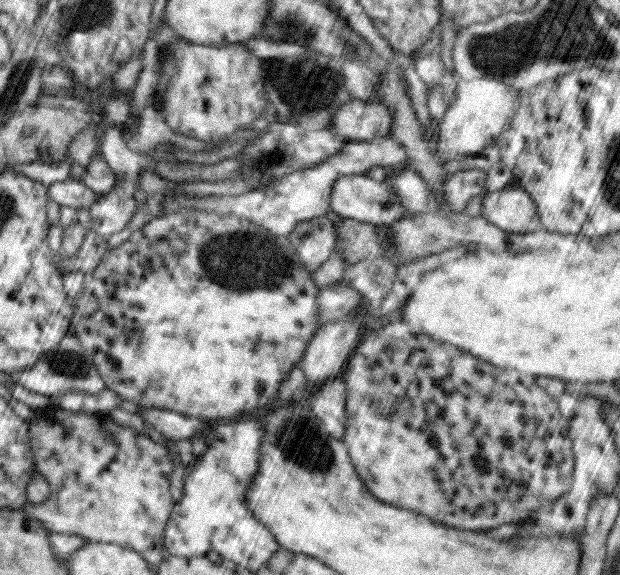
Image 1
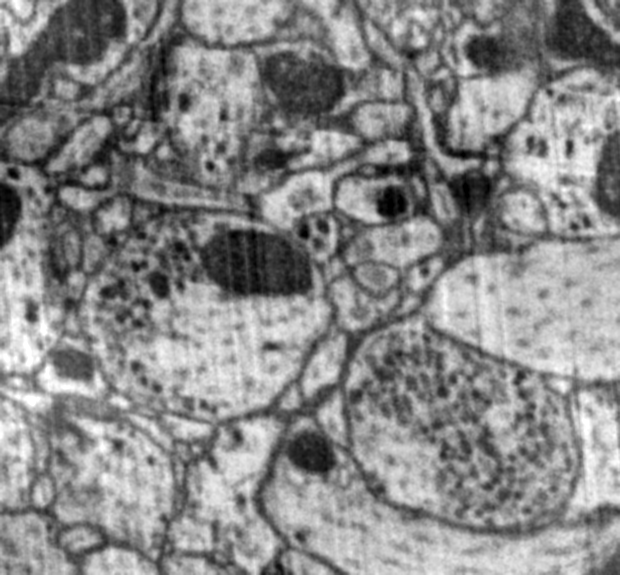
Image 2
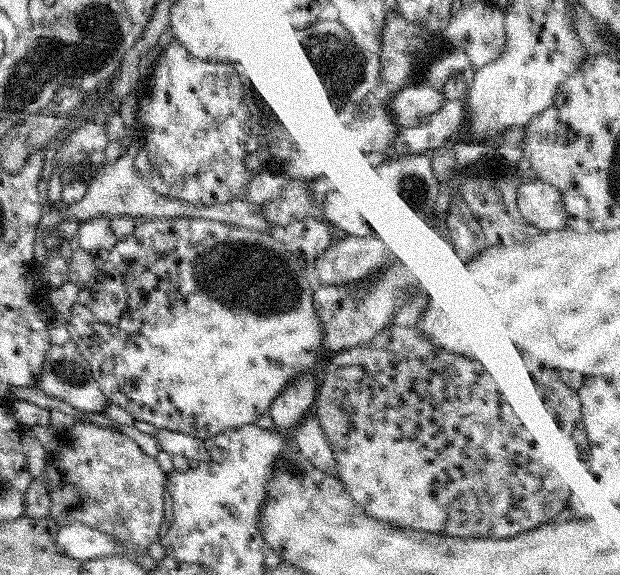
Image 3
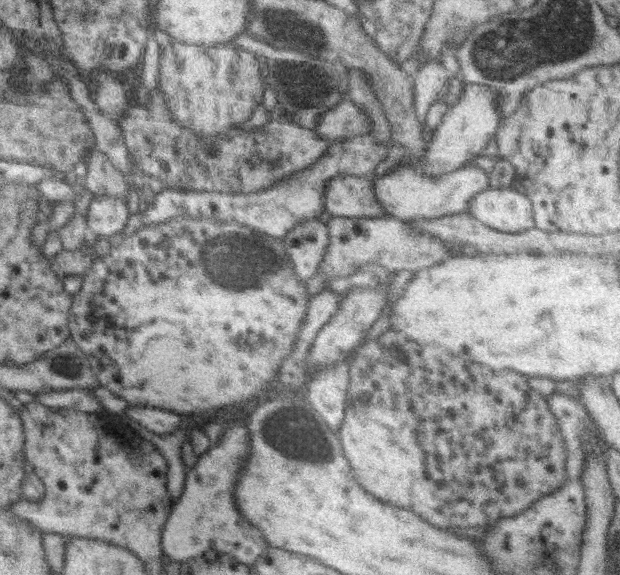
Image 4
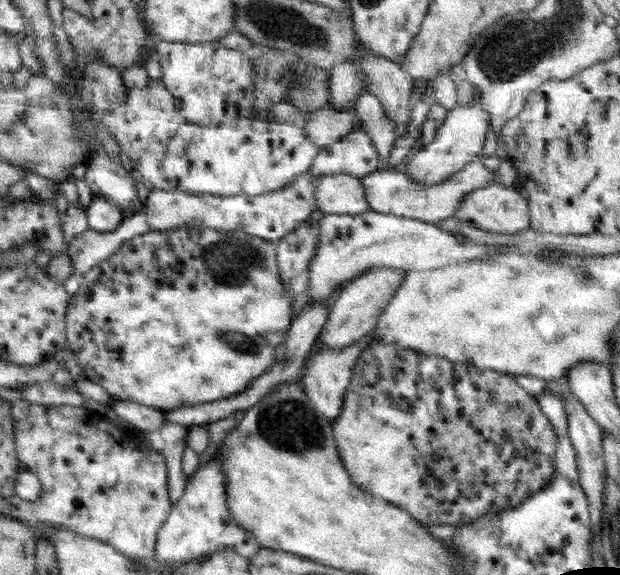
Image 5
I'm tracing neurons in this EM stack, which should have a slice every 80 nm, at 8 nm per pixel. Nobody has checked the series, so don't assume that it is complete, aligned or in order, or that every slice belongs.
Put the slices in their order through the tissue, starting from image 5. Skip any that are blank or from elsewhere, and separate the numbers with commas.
5, 4, 1, 2, 3

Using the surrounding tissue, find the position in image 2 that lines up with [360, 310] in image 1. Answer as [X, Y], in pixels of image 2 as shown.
[360, 310]

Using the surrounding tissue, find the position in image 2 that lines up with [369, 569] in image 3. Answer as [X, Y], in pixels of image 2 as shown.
[387, 556]

